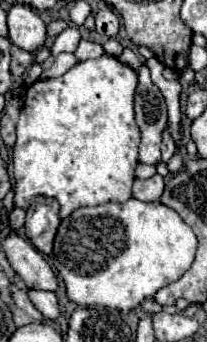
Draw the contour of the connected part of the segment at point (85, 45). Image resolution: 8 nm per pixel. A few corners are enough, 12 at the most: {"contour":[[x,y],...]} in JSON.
{"contour":[[81,40],[75,56],[79,60],[99,58],[105,54],[99,44]]}

